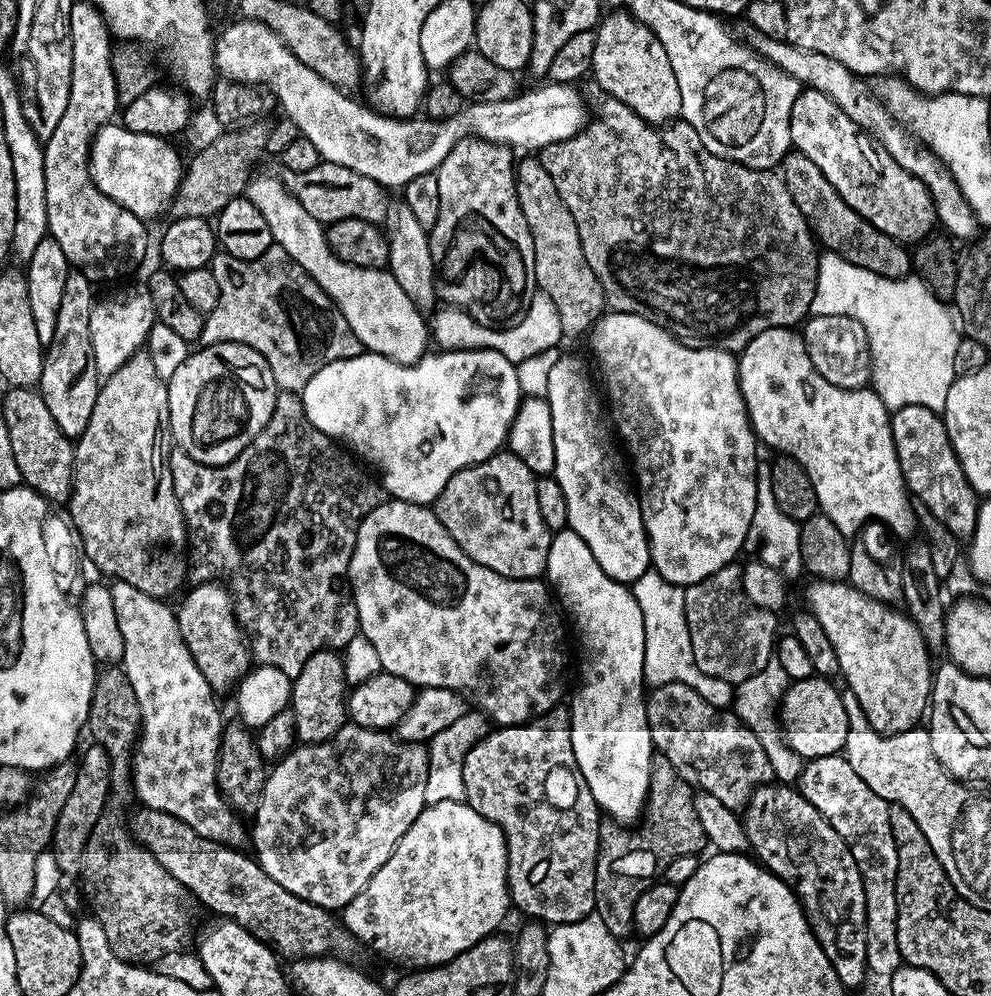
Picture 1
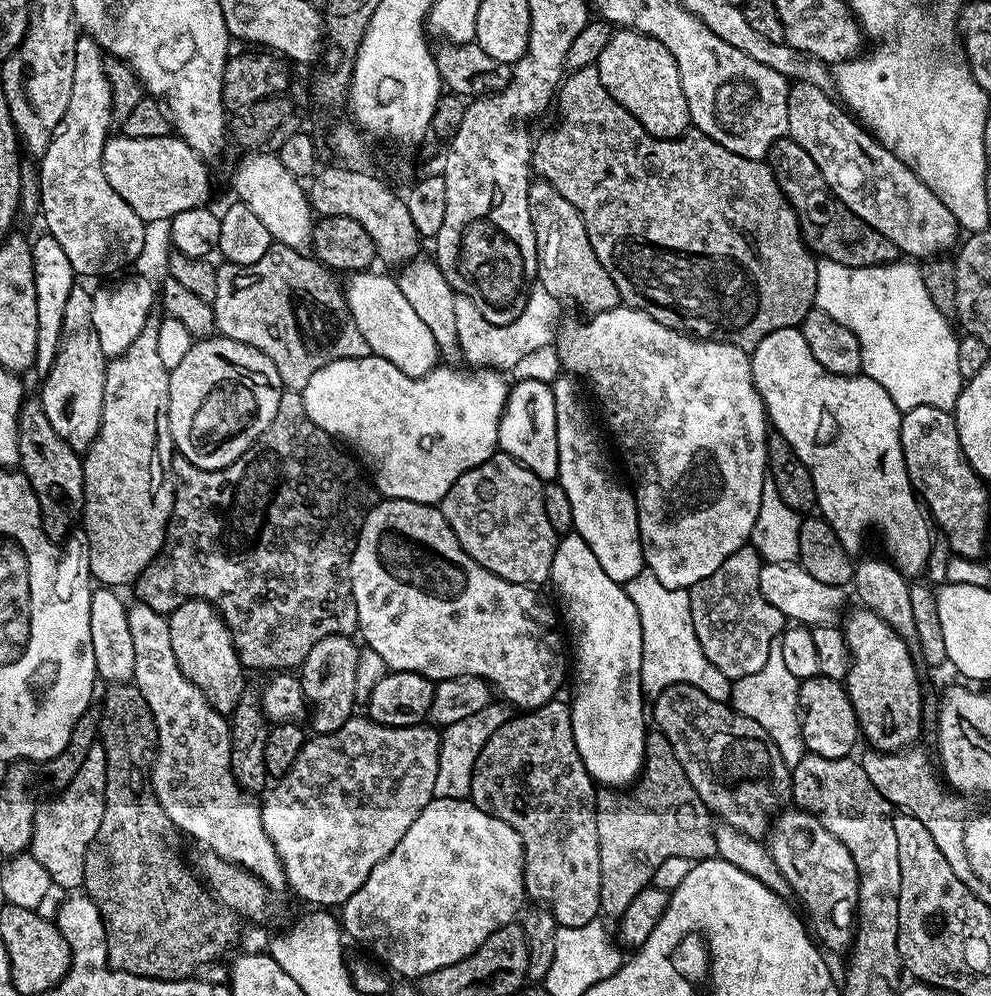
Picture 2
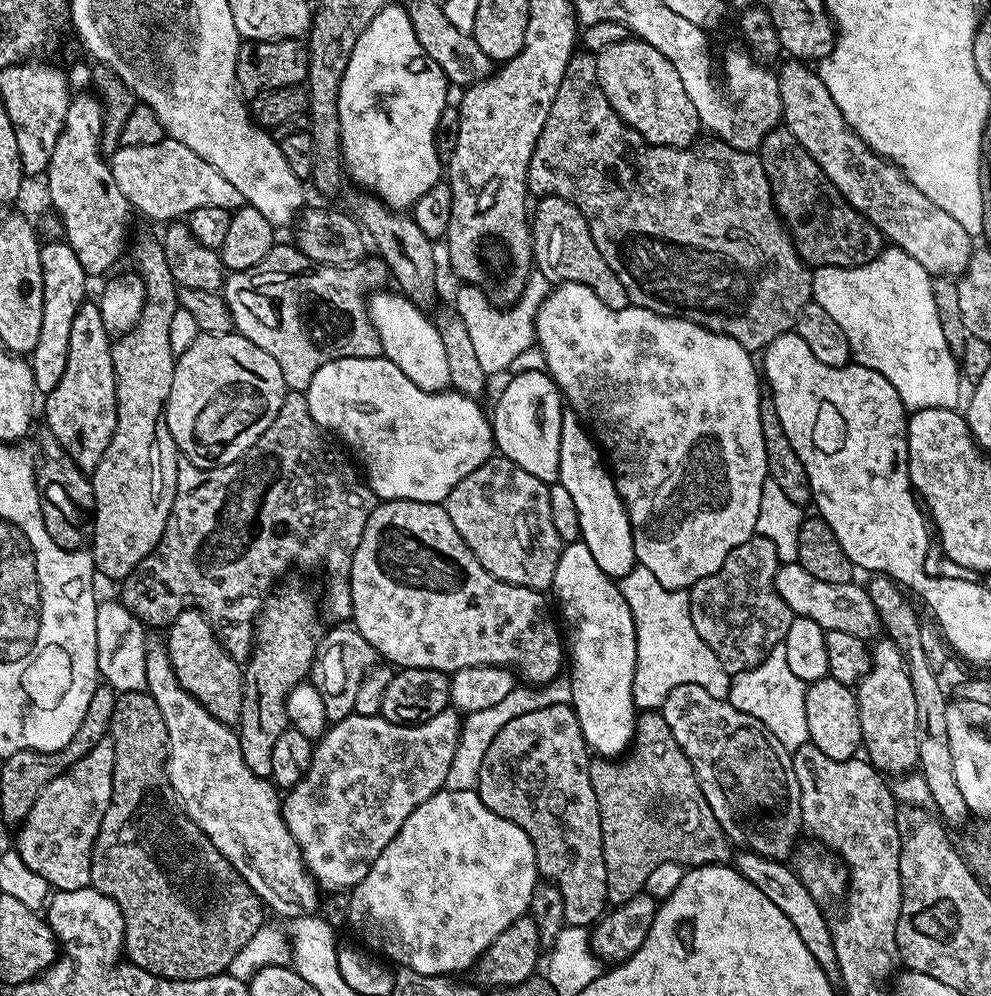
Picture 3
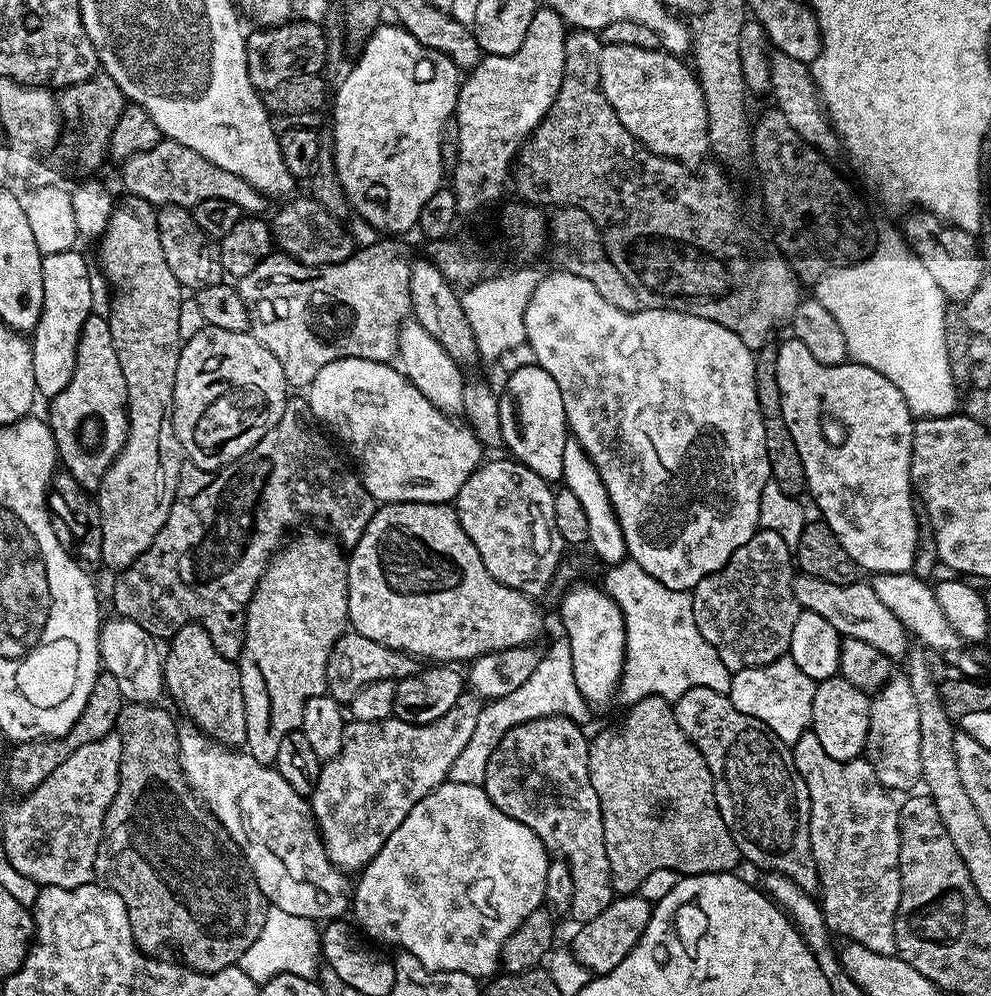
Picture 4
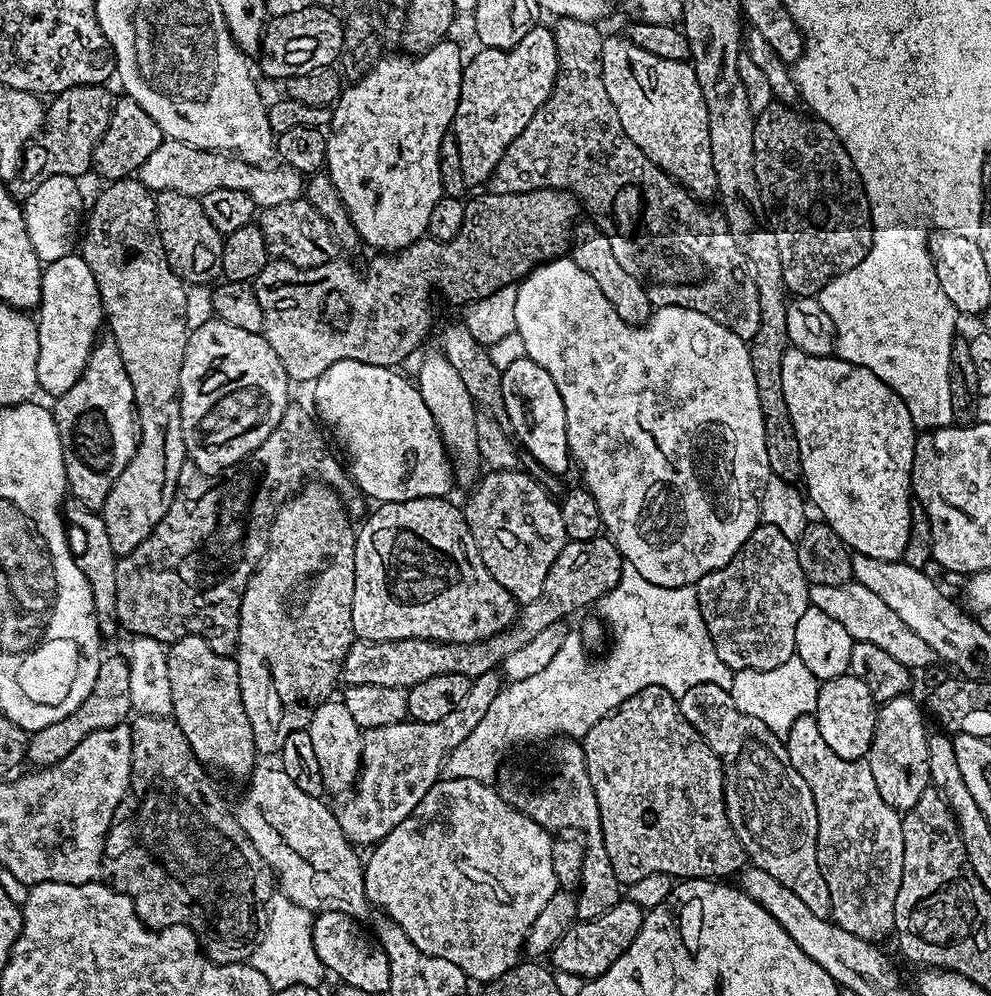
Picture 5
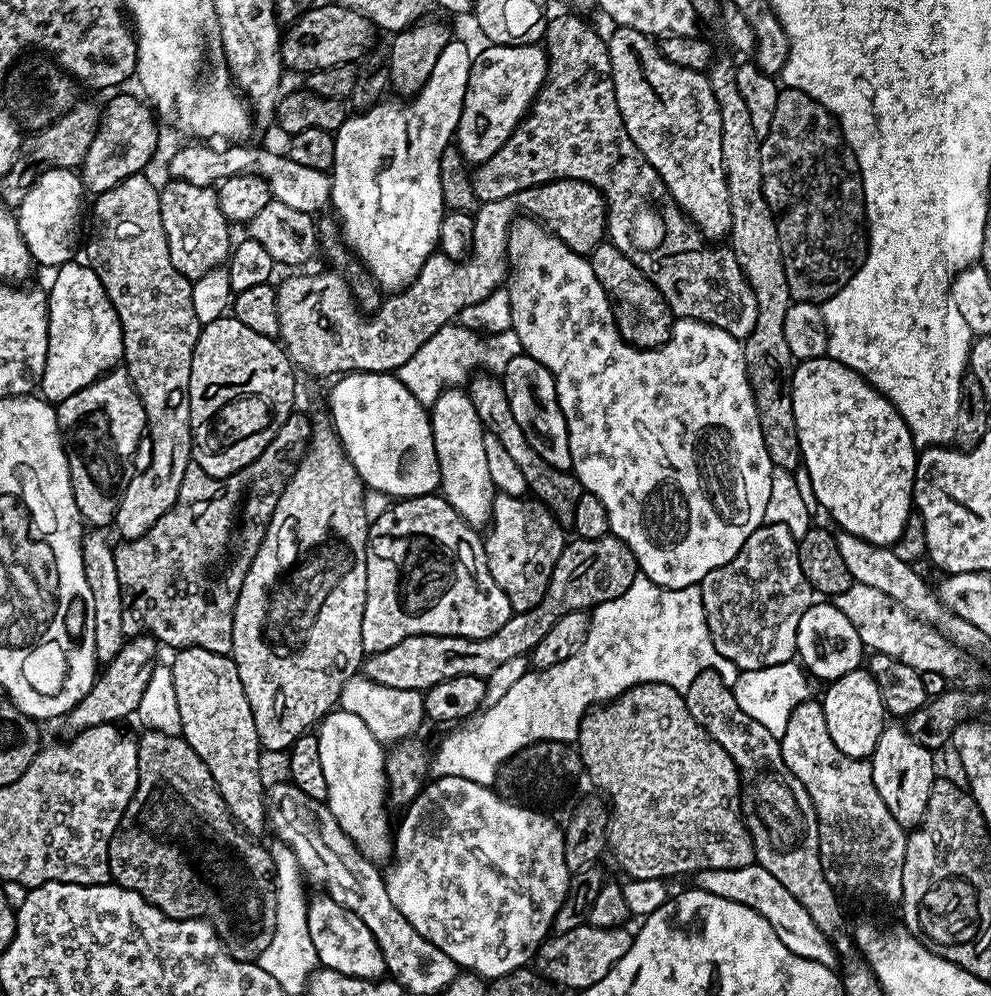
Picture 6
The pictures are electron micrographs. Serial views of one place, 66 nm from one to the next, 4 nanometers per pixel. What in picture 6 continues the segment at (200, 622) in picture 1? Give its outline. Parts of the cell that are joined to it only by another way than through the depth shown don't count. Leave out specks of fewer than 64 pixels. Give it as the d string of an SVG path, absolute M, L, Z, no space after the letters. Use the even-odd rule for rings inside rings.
M181 648L173 656L176 657L170 660L170 667L174 678L174 695L178 698L180 735L194 750L194 754L206 762L206 770L210 770L236 825L247 835L260 838L264 828L266 832L266 785L260 776L262 749L250 702L246 702L246 690L242 690L242 678L238 678L238 666L232 661L231 655L214 654L201 648Z

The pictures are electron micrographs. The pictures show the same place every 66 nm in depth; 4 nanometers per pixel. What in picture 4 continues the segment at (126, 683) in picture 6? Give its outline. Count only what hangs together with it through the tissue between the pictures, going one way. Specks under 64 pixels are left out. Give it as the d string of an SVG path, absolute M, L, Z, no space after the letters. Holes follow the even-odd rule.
M101 671L94 682L94 690L90 690L86 698L86 706L82 706L82 714L78 714L74 726L70 726L64 736L22 740L13 747L16 749L8 756L9 786L16 794L33 792L39 784L46 782L46 778L50 778L50 774L54 774L54 770L58 770L58 766L62 766L62 762L66 762L66 758L70 758L70 754L74 754L74 750L78 750L78 746L86 746L86 742L94 742L106 734L115 732L118 714L123 710L125 703L122 690L118 690L118 678L114 678L114 674Z

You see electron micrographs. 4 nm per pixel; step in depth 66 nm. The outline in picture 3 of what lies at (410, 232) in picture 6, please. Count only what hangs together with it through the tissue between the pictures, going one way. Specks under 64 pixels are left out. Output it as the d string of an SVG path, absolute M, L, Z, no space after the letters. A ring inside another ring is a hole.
M389 2L379 14L372 19L370 26L366 26L366 30L362 30L362 38L358 38L358 42L354 45L353 53L350 54L349 65L346 66L345 73L342 76L341 88L338 90L338 120L341 122L341 154L343 156L343 167L346 169L347 175L352 175L352 180L363 191L373 195L376 199L381 200L387 208L397 210L411 210L416 204L418 198L422 198L422 194L426 194L426 190L430 190L430 186L441 183L442 180L442 161L436 152L435 132L438 126L439 118L445 107L450 104L448 98L448 90L450 83L446 74L442 72L442 67L430 58L422 48L421 43L414 34L414 26L408 17L407 7L396 5L396 2Z

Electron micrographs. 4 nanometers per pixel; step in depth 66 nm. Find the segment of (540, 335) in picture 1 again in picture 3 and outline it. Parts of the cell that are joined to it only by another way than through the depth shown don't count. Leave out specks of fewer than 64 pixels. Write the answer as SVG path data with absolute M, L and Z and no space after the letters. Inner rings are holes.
M539 270L528 275L524 292L511 307L493 304L481 288L472 284L460 286L456 292L454 312L466 326L466 334L470 334L470 342L474 342L474 355L478 357L478 363L482 365L484 372L503 373L510 366L510 362L514 362L514 358L522 354L522 350L536 344L536 315L549 291L548 279Z

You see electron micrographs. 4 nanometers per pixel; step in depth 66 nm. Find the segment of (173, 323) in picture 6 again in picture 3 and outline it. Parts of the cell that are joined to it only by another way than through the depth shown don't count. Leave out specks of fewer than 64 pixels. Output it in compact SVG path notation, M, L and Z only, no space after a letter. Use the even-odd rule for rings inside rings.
M159 239L140 240L133 250L134 265L145 282L145 304L141 316L128 332L123 333L112 345L114 378L116 379L116 425L112 441L106 446L102 460L90 474L94 490L94 511L90 521L92 560L104 576L115 582L123 581L158 546L170 518L170 510L176 493L176 461L178 449L166 426L164 404L170 394L170 382L174 382L177 357L170 350L170 322L178 307L178 285L166 266L164 245Z

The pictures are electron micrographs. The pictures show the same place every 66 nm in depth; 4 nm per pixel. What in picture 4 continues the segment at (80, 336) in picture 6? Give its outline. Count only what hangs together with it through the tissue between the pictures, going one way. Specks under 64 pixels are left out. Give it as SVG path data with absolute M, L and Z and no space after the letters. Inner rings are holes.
M80 250L44 256L42 286L42 314L35 332L30 336L32 369L37 393L41 397L51 398L66 390L66 382L70 382L70 374L74 374L80 331L86 318L94 312L92 280L88 277L88 264Z

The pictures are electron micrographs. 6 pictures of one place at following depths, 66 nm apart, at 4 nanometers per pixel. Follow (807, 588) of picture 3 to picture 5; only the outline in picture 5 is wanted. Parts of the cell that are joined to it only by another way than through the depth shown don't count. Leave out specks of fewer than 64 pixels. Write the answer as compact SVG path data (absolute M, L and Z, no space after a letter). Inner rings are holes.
M855 582L840 586L811 585L808 589L808 602L811 607L822 610L822 614L830 614L830 618L846 626L846 634L850 634L853 641L870 642L878 646L878 650L886 650L890 658L902 662L902 666L910 670L923 670L933 663L934 653L931 646L922 642L922 638L906 626L906 623L886 606L886 602L882 602L877 594L865 586Z

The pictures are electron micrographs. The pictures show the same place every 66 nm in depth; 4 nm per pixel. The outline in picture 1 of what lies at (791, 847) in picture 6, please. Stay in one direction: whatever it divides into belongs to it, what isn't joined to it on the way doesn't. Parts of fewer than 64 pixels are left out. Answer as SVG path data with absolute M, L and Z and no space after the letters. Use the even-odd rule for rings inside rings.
M670 682L647 693L648 729L653 749L668 759L693 789L712 794L723 806L740 810L756 789L773 783L770 759L762 743L732 710L715 708L690 686Z

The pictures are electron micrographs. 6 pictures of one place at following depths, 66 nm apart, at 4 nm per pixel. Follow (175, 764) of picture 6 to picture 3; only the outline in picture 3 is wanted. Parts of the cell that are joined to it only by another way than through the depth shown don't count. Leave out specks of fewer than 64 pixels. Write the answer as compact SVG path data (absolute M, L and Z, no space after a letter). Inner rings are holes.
M146 690L142 692L121 692L114 702L114 716L108 727L110 738L114 742L114 782L110 806L106 806L106 814L102 818L102 826L98 830L98 838L92 847L92 882L91 887L97 888L103 896L109 896L120 908L124 919L123 955L127 963L138 966L155 976L167 980L201 980L227 973L235 955L254 937L256 931L265 923L265 905L256 891L247 884L236 872L232 861L227 860L206 838L187 816L179 811L172 812L168 805L169 793L166 791L166 765L168 763L168 735L166 722L162 722L162 710L158 710L158 702Z

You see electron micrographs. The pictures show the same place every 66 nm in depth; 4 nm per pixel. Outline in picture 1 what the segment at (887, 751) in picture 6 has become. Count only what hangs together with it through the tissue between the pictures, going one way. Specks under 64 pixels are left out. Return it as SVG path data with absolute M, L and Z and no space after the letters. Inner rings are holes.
M813 579L810 584L807 611L818 618L826 638L830 638L830 646L834 646L834 654L838 658L839 675L844 676L848 683L845 684L847 691L858 698L858 706L862 706L862 714L866 714L870 726L884 736L893 736L917 727L930 708L934 675L934 664L928 661L930 653L926 642L922 642L918 626L906 611L878 602L847 582Z

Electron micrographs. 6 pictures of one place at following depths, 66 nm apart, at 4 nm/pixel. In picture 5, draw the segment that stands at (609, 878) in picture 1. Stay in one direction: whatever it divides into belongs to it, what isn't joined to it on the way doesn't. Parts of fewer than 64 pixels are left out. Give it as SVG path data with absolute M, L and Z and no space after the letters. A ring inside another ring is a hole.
M646 686L646 690L638 690L638 694L626 698L626 702L622 702L622 706L615 708L609 716L594 722L594 726L590 726L590 730L583 736L582 743L586 754L586 770L590 774L590 786L594 786L594 798L598 798L598 814L602 838L606 846L606 858L610 858L610 866L614 866L614 874L620 879L621 885L627 886L639 882L650 874L666 874L680 880L732 878L728 876L735 877L749 863L742 842L738 842L726 814L724 764L716 757L714 750L710 750L702 734L698 734L698 730L694 730L694 726L686 722L680 709L679 699L672 696L670 690L662 686Z

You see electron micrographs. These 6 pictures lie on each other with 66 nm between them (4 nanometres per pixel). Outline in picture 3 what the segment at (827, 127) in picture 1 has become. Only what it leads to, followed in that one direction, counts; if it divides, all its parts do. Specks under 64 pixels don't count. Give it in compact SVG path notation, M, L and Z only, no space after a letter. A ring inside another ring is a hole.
M795 58L785 59L776 72L776 81L778 94L782 94L783 127L788 128L806 154L818 162L842 198L861 212L889 245L910 254L910 258L933 277L961 277L971 260L973 233L965 230L954 214L946 214L942 206L934 206L918 186L904 177L900 167L877 156L852 132L842 118L842 110L834 106L834 98L830 98L830 90L826 90L826 82L822 82L815 67Z

